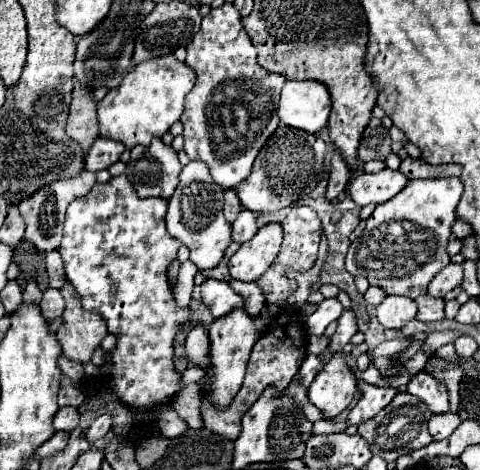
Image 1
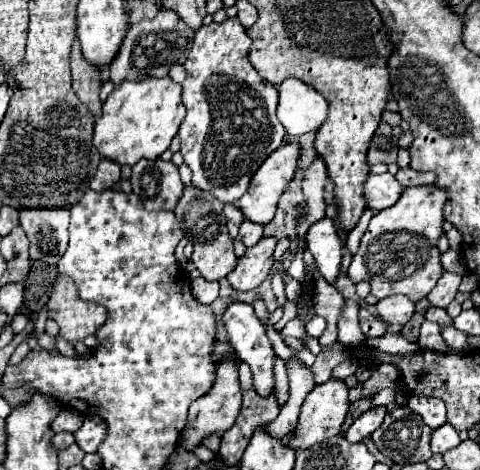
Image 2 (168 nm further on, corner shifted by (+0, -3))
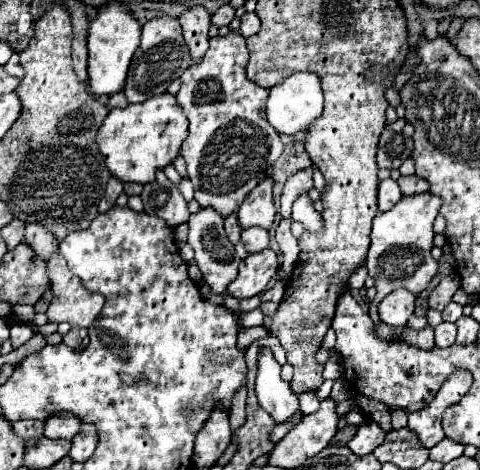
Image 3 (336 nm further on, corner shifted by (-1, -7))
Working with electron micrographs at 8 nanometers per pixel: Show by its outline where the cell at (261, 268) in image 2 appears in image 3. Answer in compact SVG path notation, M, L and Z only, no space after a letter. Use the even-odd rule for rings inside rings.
M271 248L257 254L249 254L239 264L239 276L227 288L229 296L243 300L263 294L269 280L275 276L277 268L279 268L279 260Z

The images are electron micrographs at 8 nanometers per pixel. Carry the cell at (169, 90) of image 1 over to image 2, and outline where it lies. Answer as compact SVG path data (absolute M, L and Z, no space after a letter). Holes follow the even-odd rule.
M170 76L148 78L140 82L122 82L104 102L104 112L94 124L92 144L98 152L118 164L134 166L140 158L158 158L172 142L180 122L186 116L182 104L182 86Z

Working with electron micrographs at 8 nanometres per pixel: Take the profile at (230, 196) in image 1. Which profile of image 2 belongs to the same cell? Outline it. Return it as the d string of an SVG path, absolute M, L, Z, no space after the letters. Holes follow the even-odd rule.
M226 204L224 206L224 216L226 216L226 222L228 222L228 232L232 238L238 236L238 228L240 224L244 222L244 214L240 212L240 208L236 208L234 204Z

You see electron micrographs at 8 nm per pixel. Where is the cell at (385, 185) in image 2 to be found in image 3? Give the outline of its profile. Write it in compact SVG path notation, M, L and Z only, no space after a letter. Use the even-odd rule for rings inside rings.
M387 178L379 184L379 212L391 210L401 200L401 190L393 178Z

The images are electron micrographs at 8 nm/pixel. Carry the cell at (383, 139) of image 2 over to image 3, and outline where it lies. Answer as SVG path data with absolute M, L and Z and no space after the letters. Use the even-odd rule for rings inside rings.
M389 128L383 130L377 150L377 164L379 168L399 168L413 152L413 140L403 136L401 132L393 132Z

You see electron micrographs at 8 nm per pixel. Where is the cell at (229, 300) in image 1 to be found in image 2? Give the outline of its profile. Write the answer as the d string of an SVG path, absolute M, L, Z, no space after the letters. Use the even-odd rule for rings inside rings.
M232 302L228 304L228 308L222 314L222 324L226 328L228 340L234 346L238 358L242 362L246 362L252 368L254 374L254 388L260 396L268 396L274 390L274 370L272 370L272 360L274 360L274 350L272 344L264 332L264 326L260 324L258 316L254 314L254 308L246 302Z

